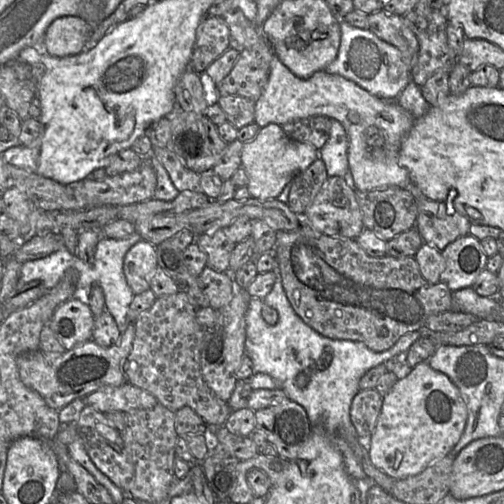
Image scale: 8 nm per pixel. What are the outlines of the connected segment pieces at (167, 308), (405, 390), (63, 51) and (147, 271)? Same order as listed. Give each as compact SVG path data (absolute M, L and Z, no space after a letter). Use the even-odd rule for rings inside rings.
M179 290L177 293L156 298L153 305L141 313L134 322L135 336L123 371L126 382L154 396L159 403L173 412L183 407L193 409L206 423L222 427L233 412L229 404L219 399L206 384L201 371L200 355L204 331L196 320L197 307L189 296Z
M428 361L422 362L412 368L407 375L404 375L402 378L400 378L389 391L389 393L383 398L381 412L376 423L376 427L372 433L372 436L370 437L369 444L367 446L369 459L377 469L381 470L386 475L395 480L417 475L436 461L446 457L453 450L464 432L466 422L467 409L458 388L445 374L432 369L431 366L428 364Z
M79 16L58 18L46 30L44 52L55 57L77 55L86 49L91 30Z
M142 239L128 250L123 271L134 295L150 290L150 280L157 267L155 246L148 241Z

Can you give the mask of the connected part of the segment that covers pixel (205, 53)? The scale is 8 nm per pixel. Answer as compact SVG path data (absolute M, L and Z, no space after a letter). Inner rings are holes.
M206 16L197 26L196 41L190 68L197 73L208 66L230 47L230 32L222 17Z

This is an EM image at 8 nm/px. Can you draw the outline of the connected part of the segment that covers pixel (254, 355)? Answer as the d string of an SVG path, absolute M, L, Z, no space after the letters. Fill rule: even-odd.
M278 261L277 267L275 267L272 272L276 274L276 281L272 290L262 299L252 297L245 315L245 348L246 355L250 357L253 363L253 371L254 373L264 373L271 376L290 400L298 403L305 409L312 430L321 430L341 452L345 470L352 479L368 477L357 460L357 447L360 447L362 441L359 439L350 417L352 401L360 391L359 381L370 369L388 361L400 353L408 351L408 349L423 336L423 331L414 331L403 335L393 347L383 352L372 351L364 343L359 341L325 337L305 324L295 313L278 275ZM264 305L277 311L278 321L274 325L268 324L263 319L261 312Z

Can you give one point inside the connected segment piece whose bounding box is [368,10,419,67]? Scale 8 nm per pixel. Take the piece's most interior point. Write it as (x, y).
(394, 29)

